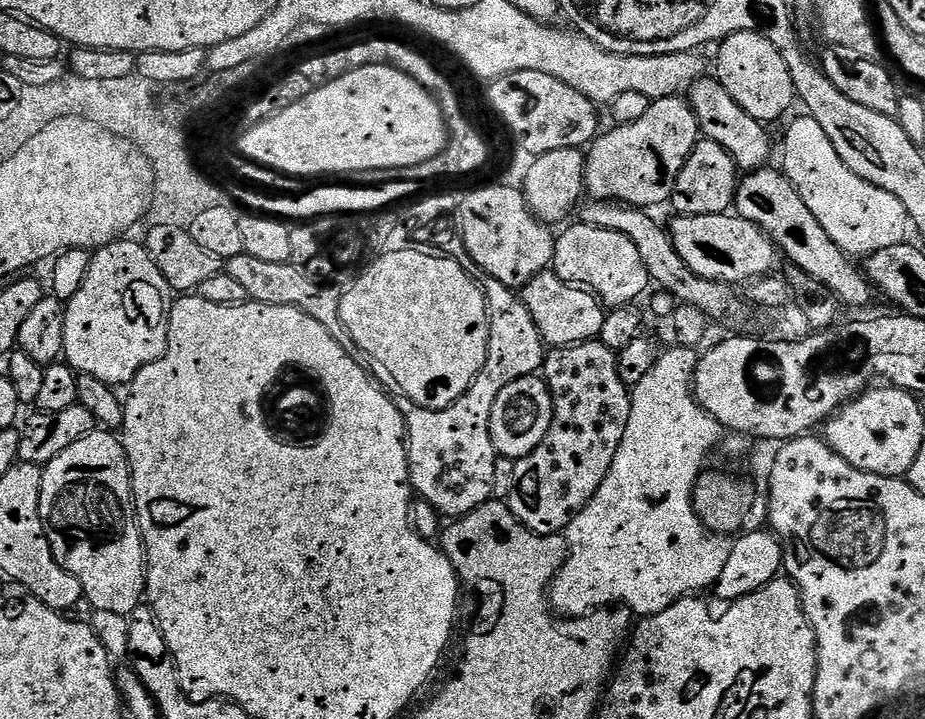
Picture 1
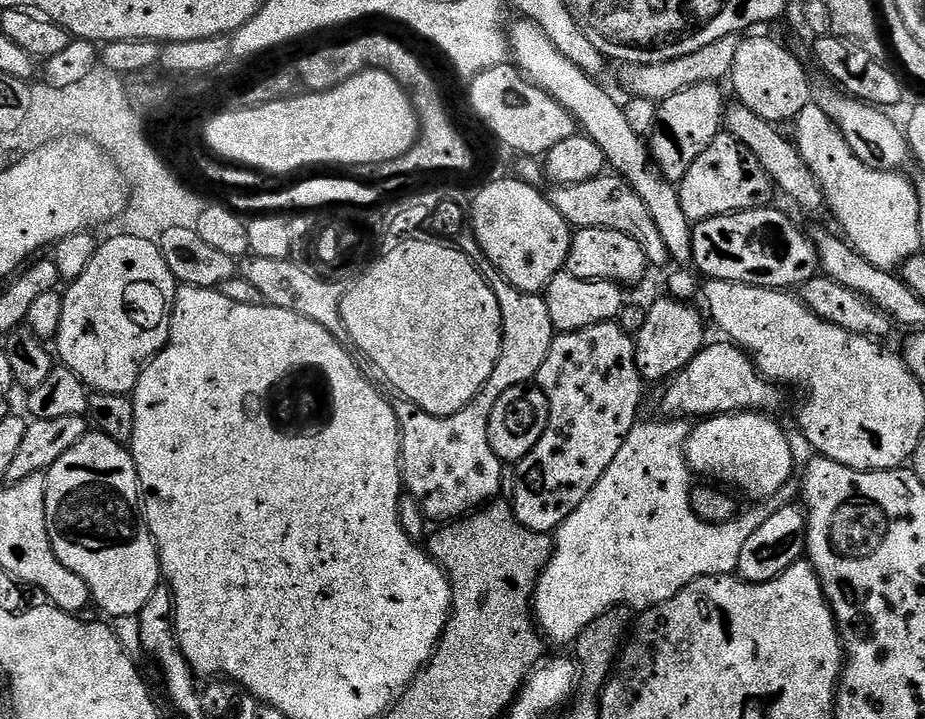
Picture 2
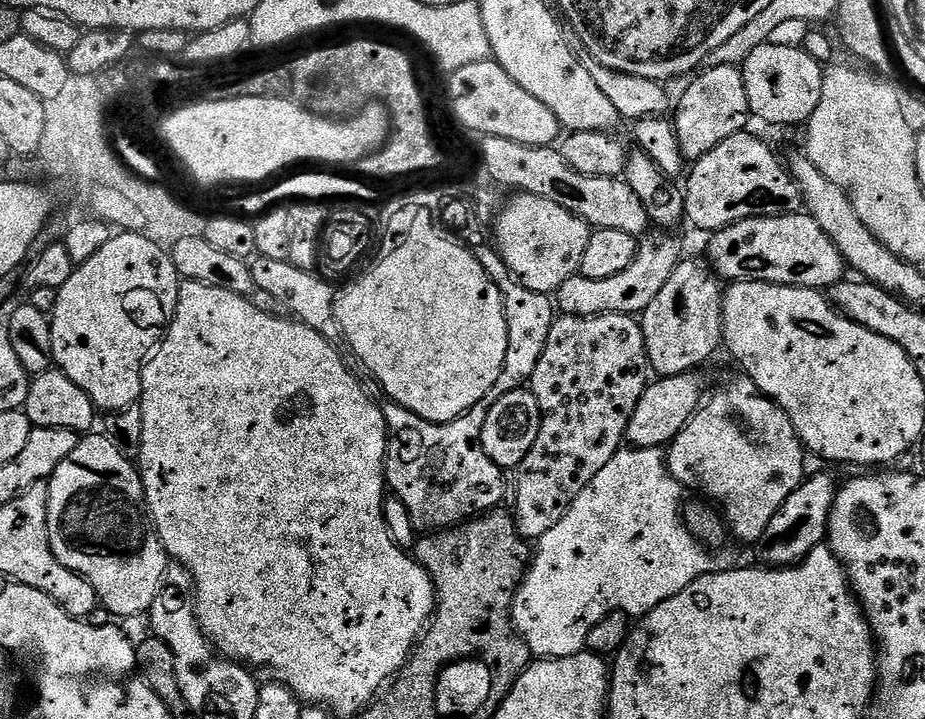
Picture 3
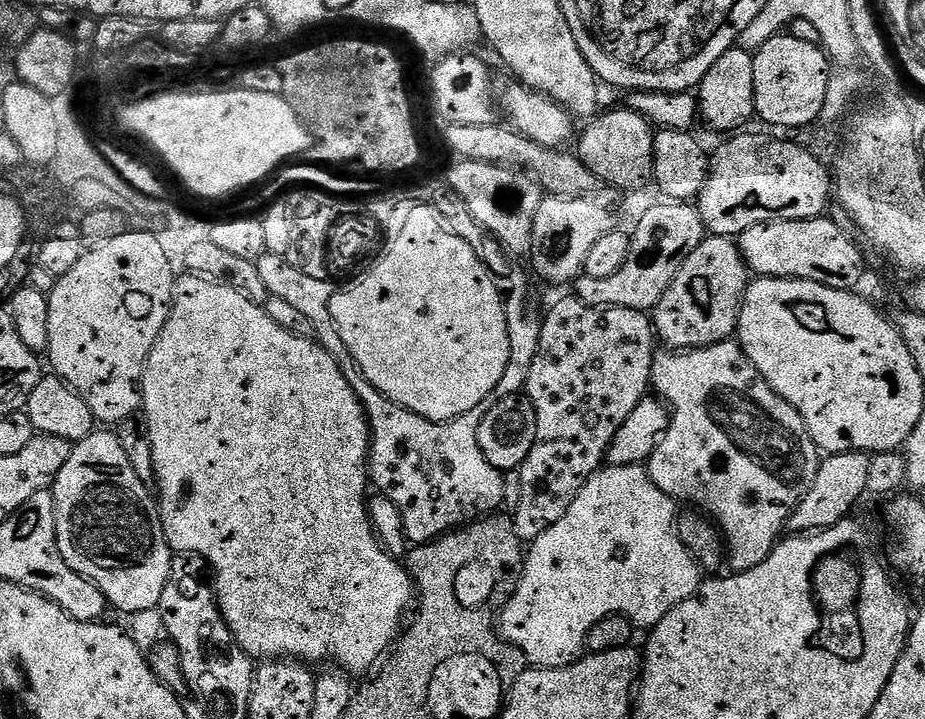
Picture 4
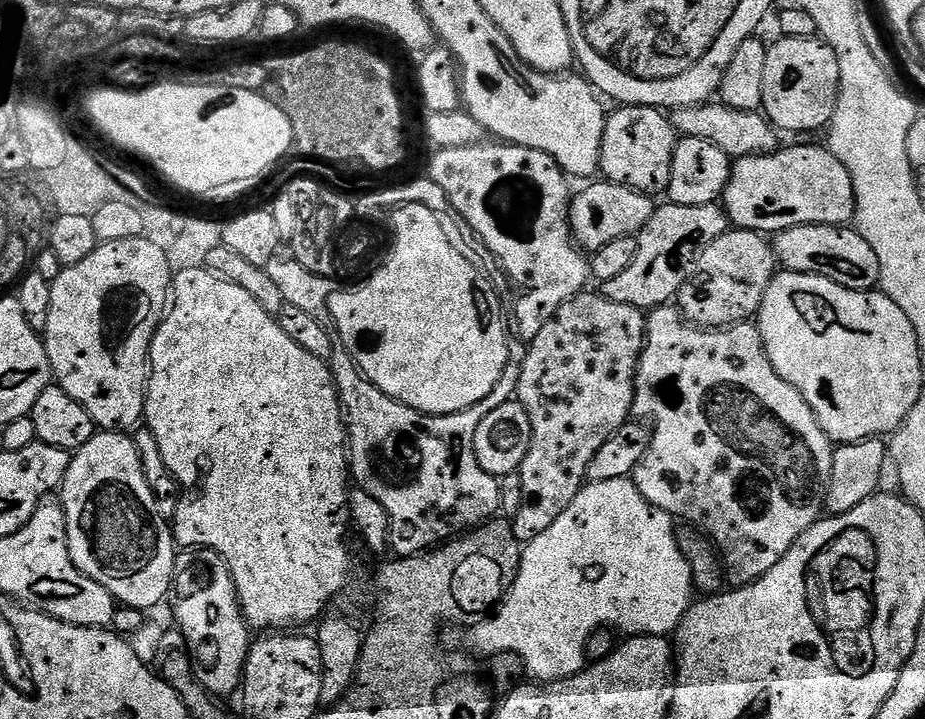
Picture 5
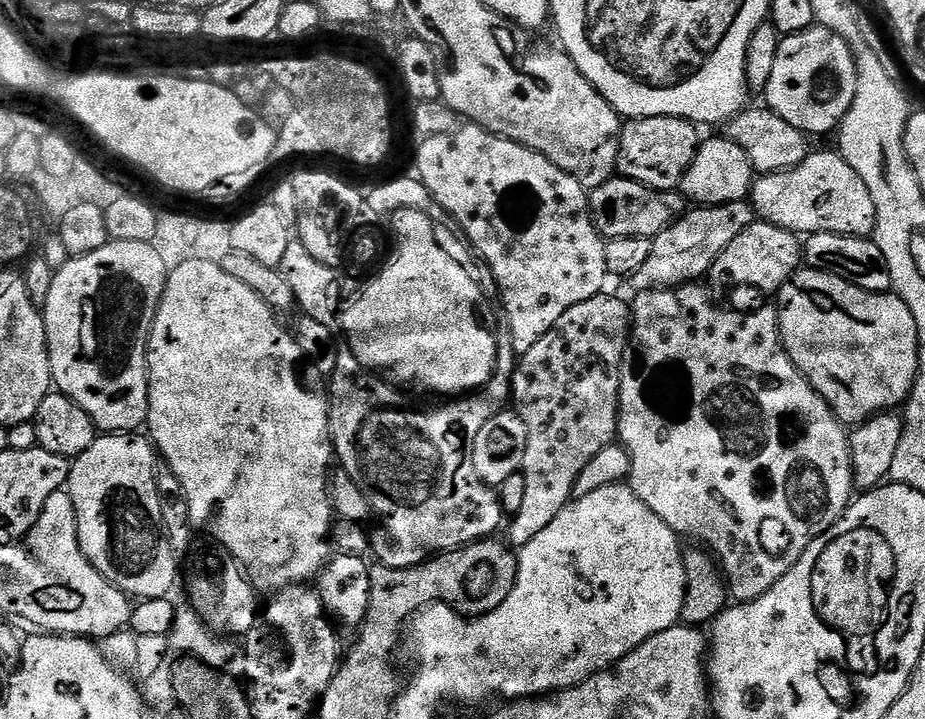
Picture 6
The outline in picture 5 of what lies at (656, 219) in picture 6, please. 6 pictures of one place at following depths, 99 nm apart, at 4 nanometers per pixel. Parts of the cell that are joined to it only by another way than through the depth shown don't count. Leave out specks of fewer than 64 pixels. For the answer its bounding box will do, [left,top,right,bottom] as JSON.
[570,183,657,254]

